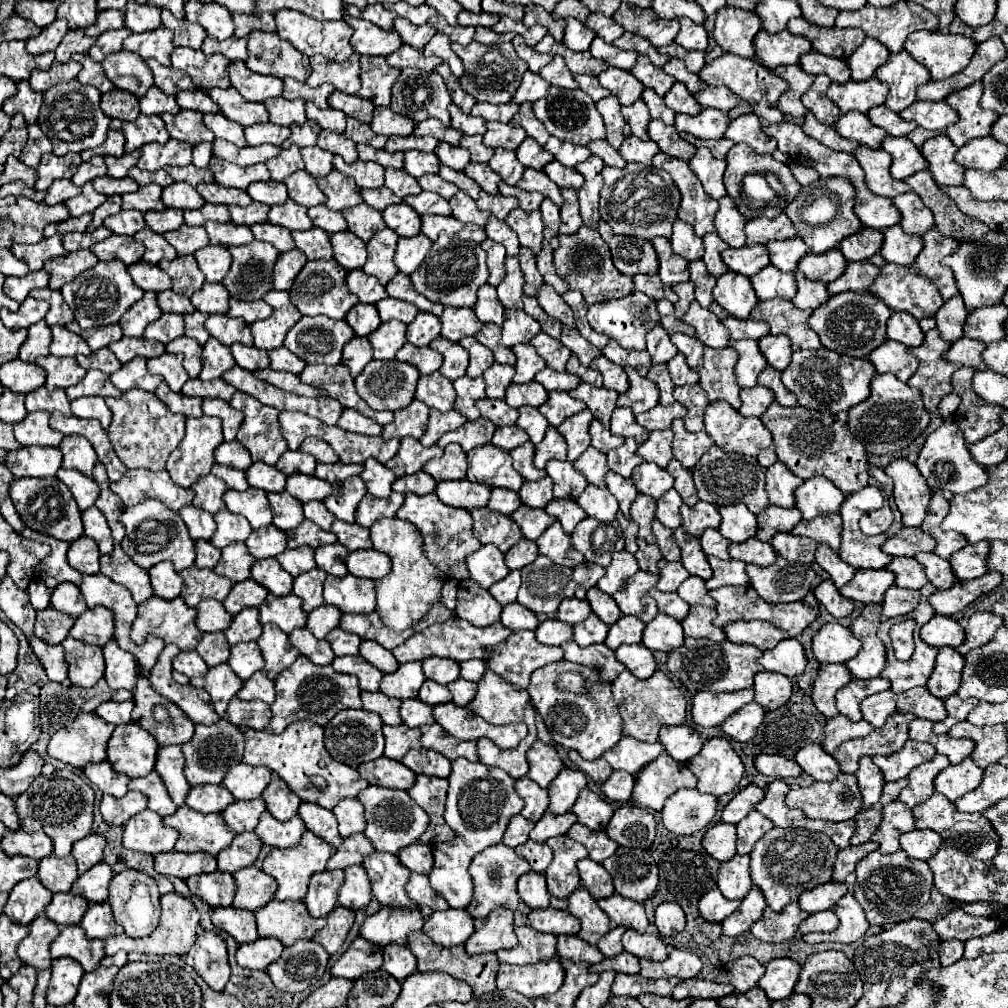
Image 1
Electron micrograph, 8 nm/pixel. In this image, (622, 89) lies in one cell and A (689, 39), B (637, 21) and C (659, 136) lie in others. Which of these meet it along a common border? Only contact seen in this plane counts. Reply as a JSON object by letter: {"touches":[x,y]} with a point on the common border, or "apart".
{"A":"apart","B":"apart","C":"apart"}

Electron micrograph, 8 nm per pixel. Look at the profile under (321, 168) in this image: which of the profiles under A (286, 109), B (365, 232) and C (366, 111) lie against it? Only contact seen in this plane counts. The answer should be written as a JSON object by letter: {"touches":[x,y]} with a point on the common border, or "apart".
{"A":"apart","B":"apart","C":"apart"}

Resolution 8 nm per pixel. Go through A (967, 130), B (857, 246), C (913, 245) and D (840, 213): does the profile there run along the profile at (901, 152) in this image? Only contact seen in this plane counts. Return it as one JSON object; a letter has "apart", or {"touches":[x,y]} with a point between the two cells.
{"A":"apart","B":"apart","C":"apart","D":"apart"}

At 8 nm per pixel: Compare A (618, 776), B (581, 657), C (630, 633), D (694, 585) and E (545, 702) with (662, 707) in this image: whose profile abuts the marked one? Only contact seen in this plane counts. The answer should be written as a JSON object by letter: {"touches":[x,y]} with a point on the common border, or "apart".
{"A":"apart","B":{"touches":[618,674]},"C":"apart","D":"apart","E":{"touches":[617,708]}}

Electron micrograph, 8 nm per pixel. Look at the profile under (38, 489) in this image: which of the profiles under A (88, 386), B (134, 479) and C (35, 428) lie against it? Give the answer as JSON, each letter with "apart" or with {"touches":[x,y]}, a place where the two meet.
{"A":"apart","B":"apart","C":"apart"}

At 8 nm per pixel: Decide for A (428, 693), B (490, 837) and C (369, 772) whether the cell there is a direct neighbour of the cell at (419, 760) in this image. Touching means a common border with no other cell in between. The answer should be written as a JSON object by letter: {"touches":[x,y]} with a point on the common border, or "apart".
{"A":"apart","B":{"touches":[451,770]},"C":{"touches":[408,767]}}

